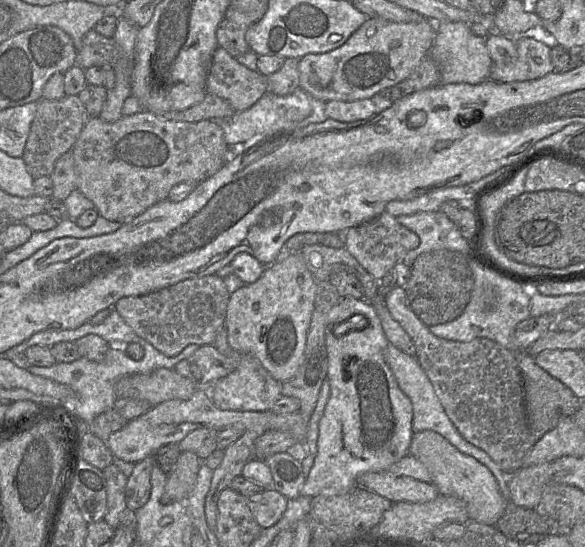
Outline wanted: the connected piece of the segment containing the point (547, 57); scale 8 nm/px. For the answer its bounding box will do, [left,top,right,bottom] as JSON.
[489,35,553,83]

